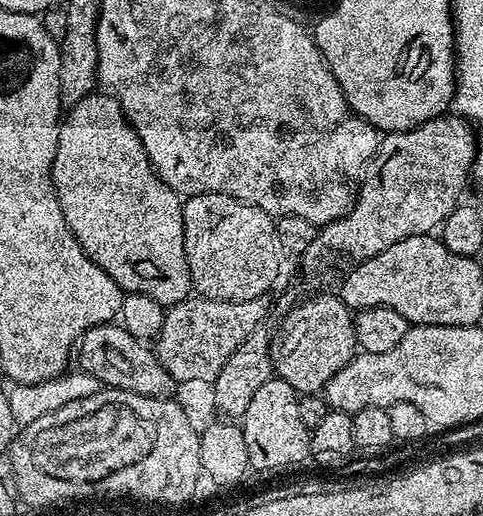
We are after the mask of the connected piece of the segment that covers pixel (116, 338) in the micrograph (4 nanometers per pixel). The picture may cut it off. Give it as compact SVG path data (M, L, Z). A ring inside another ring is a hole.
M122 324L94 325L77 341L78 368L92 373L100 386L120 389L146 397L167 397L173 382L169 371L159 362L158 352L150 344L139 341ZM151 348L151 349L150 349Z

